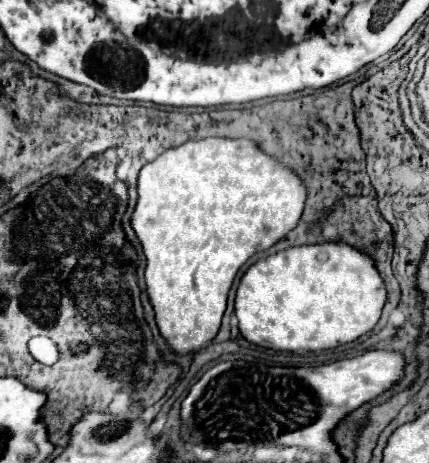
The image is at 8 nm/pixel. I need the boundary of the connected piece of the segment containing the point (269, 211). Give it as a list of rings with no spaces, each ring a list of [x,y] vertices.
[[[204,138],[188,140],[148,162],[140,170],[136,192],[138,202],[130,224],[146,254],[144,280],[156,326],[172,352],[194,354],[216,338],[236,272],[248,258],[274,246],[298,224],[306,188],[292,170],[266,156],[250,140]]]

